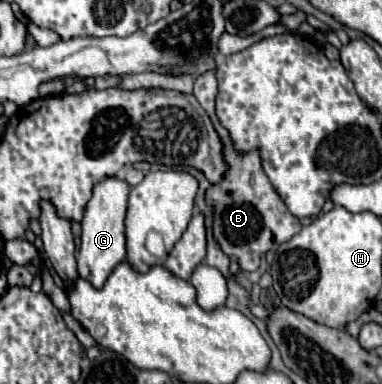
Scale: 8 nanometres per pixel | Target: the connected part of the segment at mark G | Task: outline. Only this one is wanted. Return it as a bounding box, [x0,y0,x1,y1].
[78,179,130,289]

